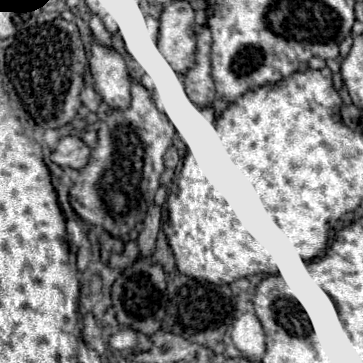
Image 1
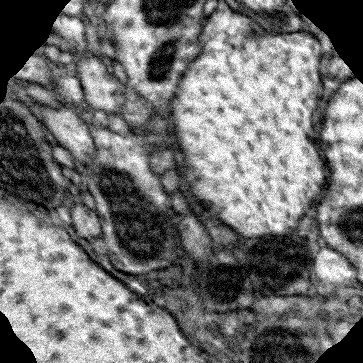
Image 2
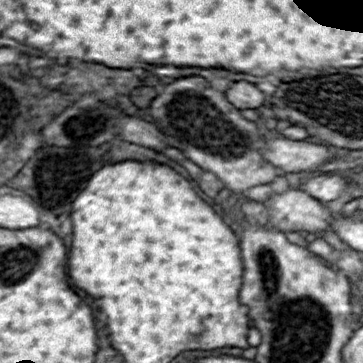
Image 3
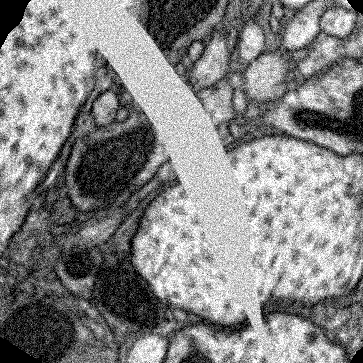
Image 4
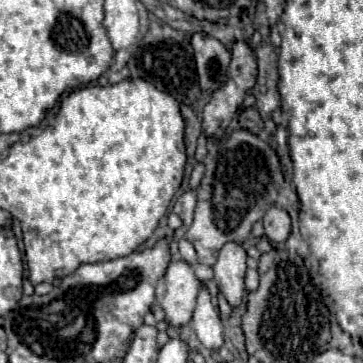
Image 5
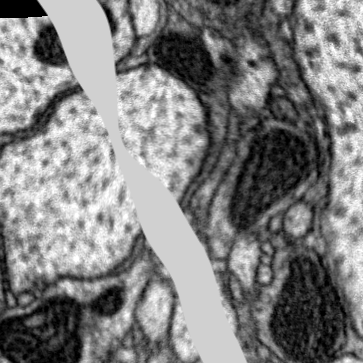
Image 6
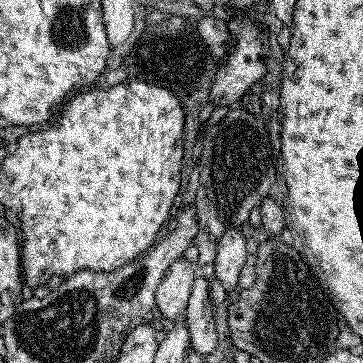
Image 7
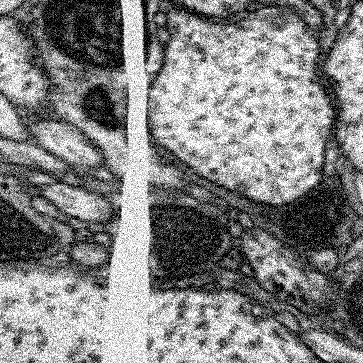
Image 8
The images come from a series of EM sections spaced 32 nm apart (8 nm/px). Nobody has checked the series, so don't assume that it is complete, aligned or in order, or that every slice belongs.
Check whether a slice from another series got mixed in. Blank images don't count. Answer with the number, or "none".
none

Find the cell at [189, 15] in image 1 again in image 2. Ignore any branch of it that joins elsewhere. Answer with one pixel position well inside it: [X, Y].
[103, 92]

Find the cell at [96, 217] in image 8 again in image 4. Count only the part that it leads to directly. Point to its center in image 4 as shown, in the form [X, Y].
[212, 65]

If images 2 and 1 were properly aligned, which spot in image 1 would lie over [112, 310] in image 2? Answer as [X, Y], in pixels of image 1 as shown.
[34, 233]

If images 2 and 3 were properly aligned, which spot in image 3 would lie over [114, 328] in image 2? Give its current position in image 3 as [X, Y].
[158, 24]

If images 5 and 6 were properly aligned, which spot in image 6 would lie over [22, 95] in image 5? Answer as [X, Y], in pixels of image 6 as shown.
[14, 102]

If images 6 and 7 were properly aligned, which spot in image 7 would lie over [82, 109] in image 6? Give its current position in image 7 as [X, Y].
[93, 117]

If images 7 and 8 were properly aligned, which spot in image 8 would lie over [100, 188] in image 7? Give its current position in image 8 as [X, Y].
[241, 104]

